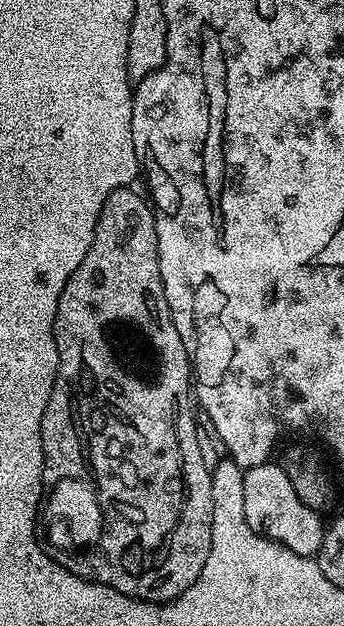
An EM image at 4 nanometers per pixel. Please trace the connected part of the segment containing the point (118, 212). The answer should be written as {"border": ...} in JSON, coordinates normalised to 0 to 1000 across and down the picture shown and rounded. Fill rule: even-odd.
{"border":[[[360,300],[328,307],[305,319],[294,332],[294,345],[282,351],[270,390],[259,403],[247,403],[247,415],[224,422],[224,435],[201,441],[177,466],[177,479],[166,486],[160,542],[172,586],[154,613],[154,626],[142,633],[142,645],[119,671],[131,794],[108,829],[108,851],[131,883],[157,898],[177,901],[177,907],[212,914],[212,920],[235,920],[247,927],[317,939],[340,939],[340,946],[413,962],[471,965],[526,952],[526,946],[538,946],[538,939],[558,936],[596,907],[596,893],[608,890],[619,856],[625,778],[608,738],[602,744],[599,735],[590,733],[590,719],[578,714],[578,687],[567,682],[564,665],[555,663],[558,637],[549,634],[549,625],[561,617],[555,575],[544,570],[538,550],[503,518],[497,494],[480,479],[480,460],[468,447],[456,403],[451,339],[419,312],[416,316],[392,305],[392,300]]]}

